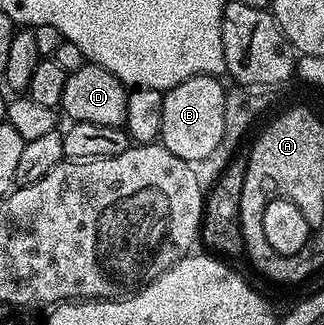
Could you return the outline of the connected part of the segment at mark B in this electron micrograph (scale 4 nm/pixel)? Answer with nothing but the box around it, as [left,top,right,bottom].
[159,76,226,162]

